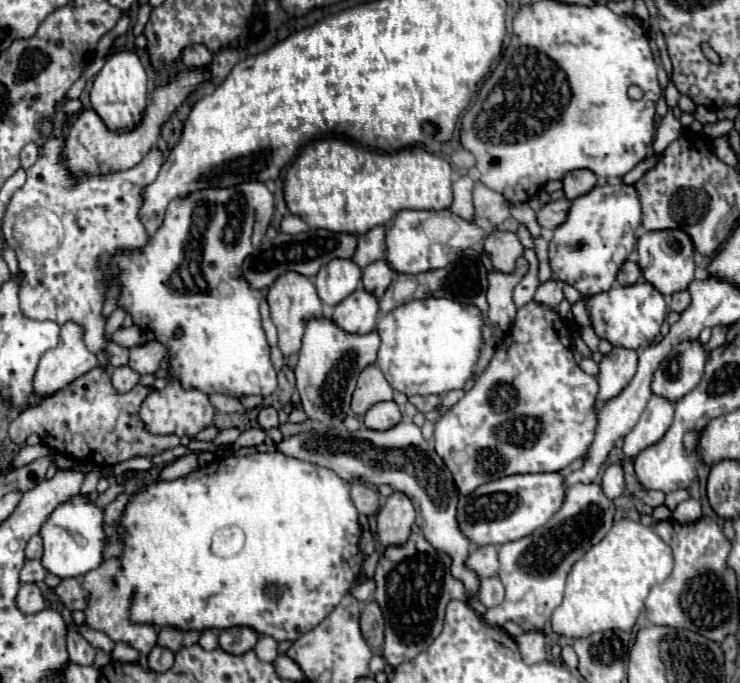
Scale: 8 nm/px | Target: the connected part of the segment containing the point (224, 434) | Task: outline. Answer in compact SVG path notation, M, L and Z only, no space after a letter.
M237 427L223 429L223 431L215 437L215 441L213 441L213 443L217 443L217 445L221 445L221 443L235 443L235 441L237 441L237 437L239 437L239 433L241 433L241 429L237 429Z

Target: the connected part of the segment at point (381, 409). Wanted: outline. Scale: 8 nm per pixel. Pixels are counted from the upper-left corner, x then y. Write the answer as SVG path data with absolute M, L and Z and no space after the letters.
M383 401L383 403L373 405L365 413L365 425L375 431L385 431L385 429L391 429L393 425L397 425L401 421L401 417L403 417L403 413L395 401Z

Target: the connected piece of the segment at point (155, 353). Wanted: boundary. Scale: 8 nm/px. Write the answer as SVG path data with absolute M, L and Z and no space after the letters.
M153 339L147 341L143 345L137 345L131 349L131 357L129 357L129 367L135 369L137 373L145 375L145 373L155 373L159 369L161 359L167 355L167 347Z

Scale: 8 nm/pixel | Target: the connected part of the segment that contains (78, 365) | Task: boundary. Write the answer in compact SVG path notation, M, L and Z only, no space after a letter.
M73 321L61 325L59 345L41 357L37 367L33 381L37 397L57 393L57 389L63 389L69 381L75 381L81 373L87 373L99 365L95 353L91 353L83 343L83 331L85 329Z

